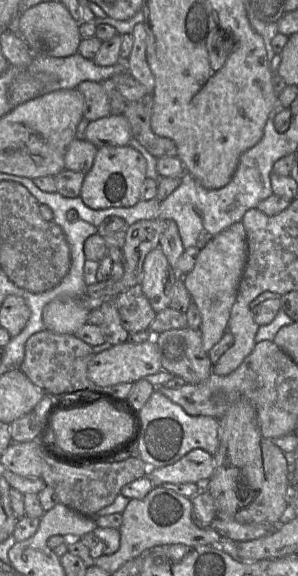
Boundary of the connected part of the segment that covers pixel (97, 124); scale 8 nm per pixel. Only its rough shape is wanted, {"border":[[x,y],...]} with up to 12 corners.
{"border":[[123,114],[90,121],[84,139],[98,149],[127,146],[132,138]]}

